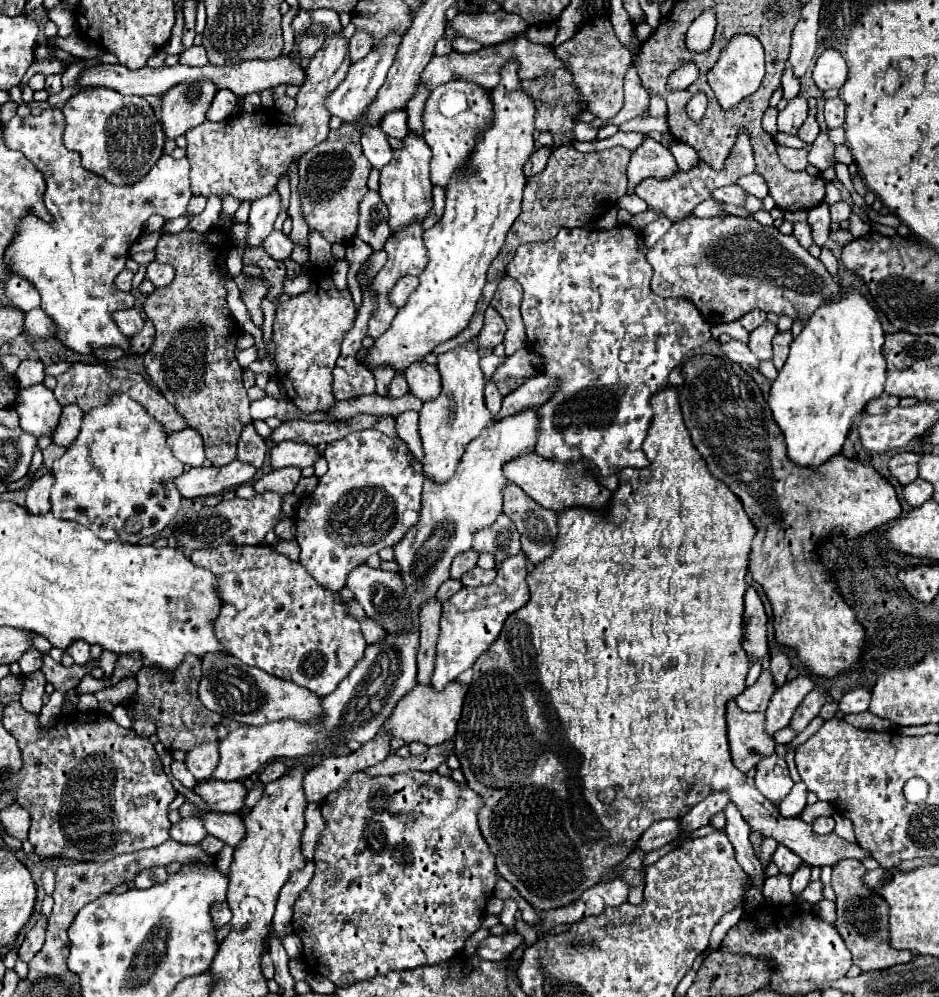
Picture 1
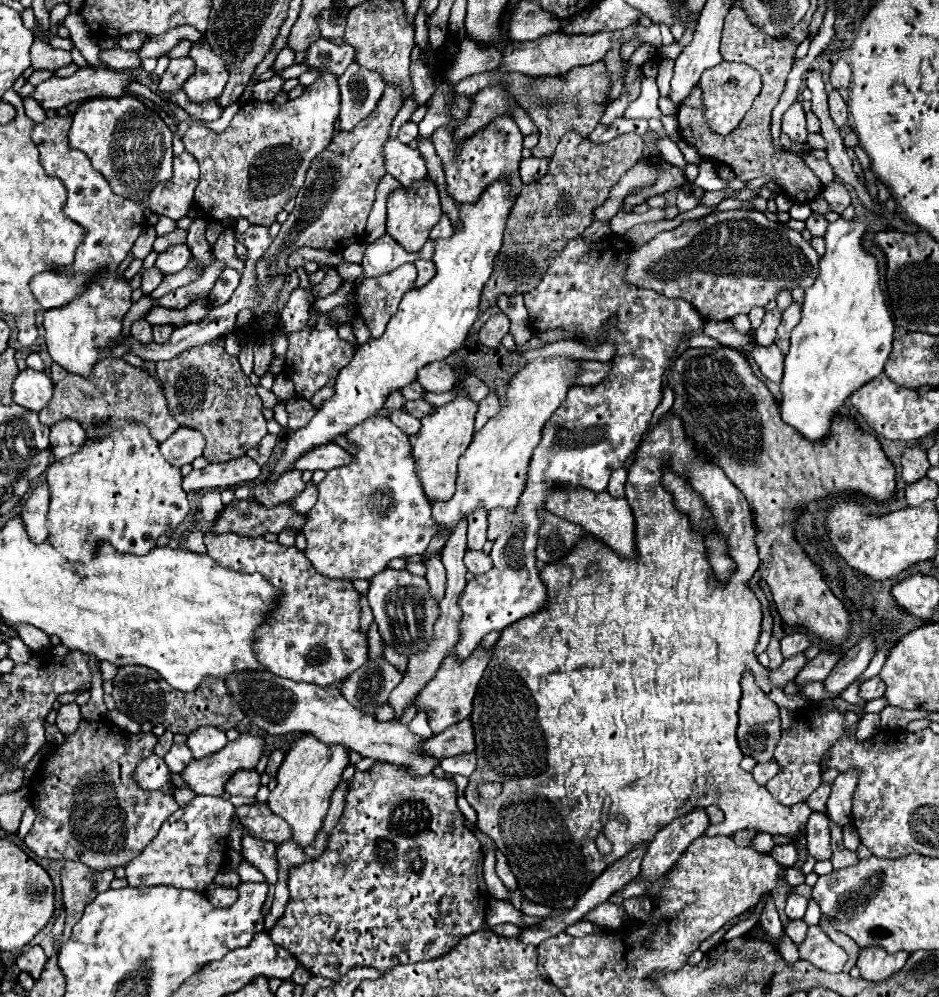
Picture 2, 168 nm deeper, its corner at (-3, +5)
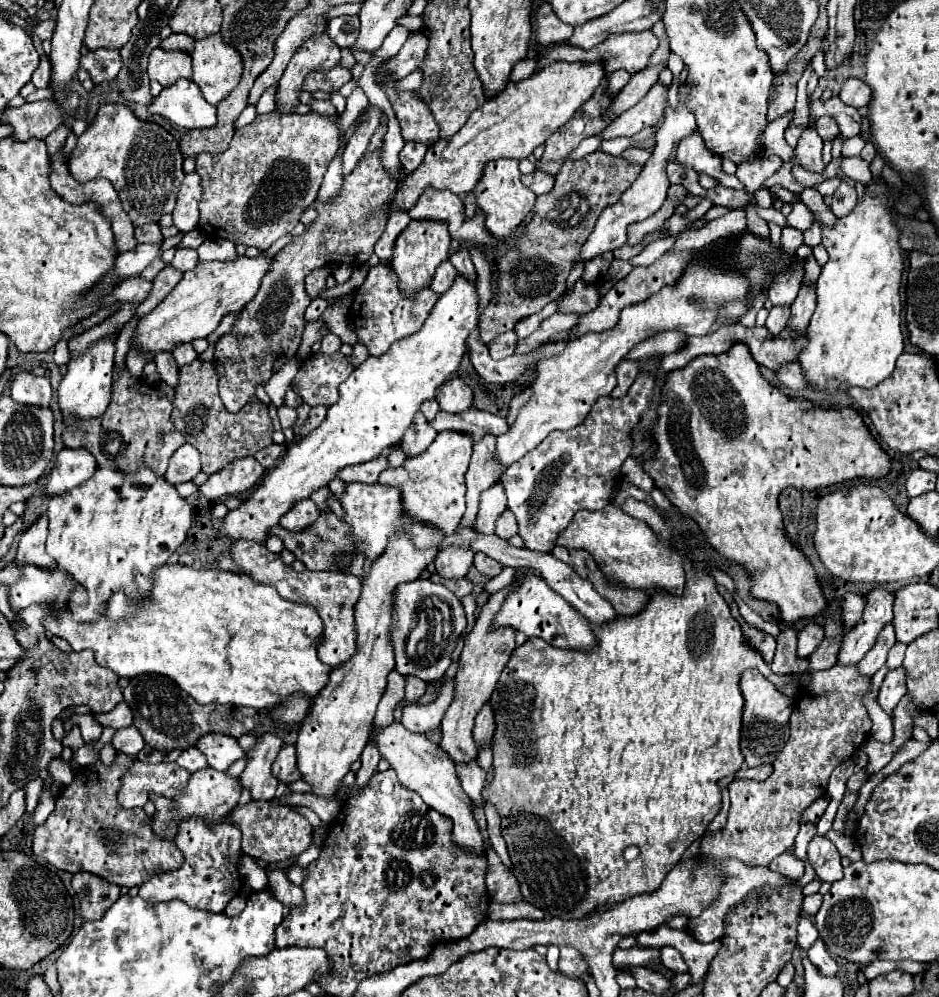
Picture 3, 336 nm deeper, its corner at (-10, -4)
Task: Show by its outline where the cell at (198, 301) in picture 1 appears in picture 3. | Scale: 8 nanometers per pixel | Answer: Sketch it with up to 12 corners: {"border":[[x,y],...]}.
{"border":[[215,359],[179,369],[171,415],[207,475],[273,443],[257,397],[227,413]]}

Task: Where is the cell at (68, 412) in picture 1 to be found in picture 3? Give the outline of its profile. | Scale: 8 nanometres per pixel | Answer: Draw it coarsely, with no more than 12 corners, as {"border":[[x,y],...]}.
{"border":[[63,447],[45,493],[53,497],[87,481],[97,469],[87,449]]}

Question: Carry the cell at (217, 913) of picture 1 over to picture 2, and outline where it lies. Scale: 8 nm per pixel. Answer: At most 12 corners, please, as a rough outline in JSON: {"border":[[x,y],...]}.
{"border":[[212,884],[206,898],[212,906],[232,906],[238,890]]}

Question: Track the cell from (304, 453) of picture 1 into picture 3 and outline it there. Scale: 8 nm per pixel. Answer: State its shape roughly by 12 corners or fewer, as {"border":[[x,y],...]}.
{"border":[[377,457],[367,463],[339,471],[345,483],[375,483],[387,469],[387,459]]}

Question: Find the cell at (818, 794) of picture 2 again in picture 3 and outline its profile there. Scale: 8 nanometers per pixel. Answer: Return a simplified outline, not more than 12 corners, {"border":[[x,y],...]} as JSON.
{"border":[[865,769],[853,773],[847,791],[859,791],[867,781]]}

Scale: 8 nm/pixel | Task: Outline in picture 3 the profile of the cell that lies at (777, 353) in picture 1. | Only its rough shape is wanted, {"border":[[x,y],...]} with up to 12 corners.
{"border":[[801,287],[787,327],[803,333],[815,311],[815,289]]}

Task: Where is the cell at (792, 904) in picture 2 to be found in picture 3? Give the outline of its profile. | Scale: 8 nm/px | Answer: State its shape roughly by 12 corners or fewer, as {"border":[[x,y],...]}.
{"border":[[805,915],[799,917],[797,943],[809,949],[817,939],[813,921]]}

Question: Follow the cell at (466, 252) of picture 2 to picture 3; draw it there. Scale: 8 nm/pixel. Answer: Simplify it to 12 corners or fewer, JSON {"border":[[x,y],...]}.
{"border":[[477,281],[369,357],[219,533],[265,543],[291,505],[399,443],[459,369]]}

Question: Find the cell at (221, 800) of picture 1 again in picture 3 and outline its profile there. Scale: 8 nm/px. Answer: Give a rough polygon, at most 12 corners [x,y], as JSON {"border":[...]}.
{"border":[[271,733],[247,751],[243,787],[255,801],[275,797],[271,765],[283,741]]}

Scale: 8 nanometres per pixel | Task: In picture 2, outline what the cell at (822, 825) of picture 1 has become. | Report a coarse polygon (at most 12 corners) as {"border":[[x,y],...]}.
{"border":[[812,812],[806,824],[808,854],[830,860],[828,818]]}

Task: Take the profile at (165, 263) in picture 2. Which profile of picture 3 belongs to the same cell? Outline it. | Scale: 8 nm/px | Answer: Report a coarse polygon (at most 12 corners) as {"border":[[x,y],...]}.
{"border":[[177,249],[171,267],[191,271],[197,263],[195,249]]}

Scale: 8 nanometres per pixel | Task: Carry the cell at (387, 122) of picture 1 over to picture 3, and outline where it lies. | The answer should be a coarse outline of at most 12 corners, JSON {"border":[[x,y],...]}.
{"border":[[407,141],[399,153],[405,173],[421,165],[427,145]]}

